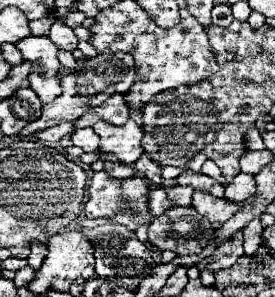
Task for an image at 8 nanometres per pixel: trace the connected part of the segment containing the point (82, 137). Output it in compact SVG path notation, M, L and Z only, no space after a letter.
M82 128L72 134L72 144L82 148L84 152L96 152L98 150L98 136L92 128Z

